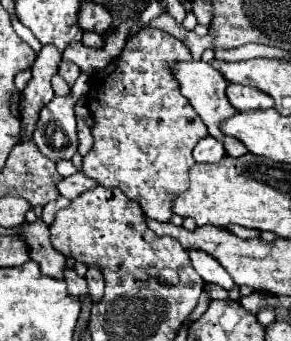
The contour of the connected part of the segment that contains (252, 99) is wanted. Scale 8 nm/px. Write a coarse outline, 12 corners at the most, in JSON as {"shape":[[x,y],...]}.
{"shape":[[229,83],[227,97],[237,111],[271,109],[259,89]]}

